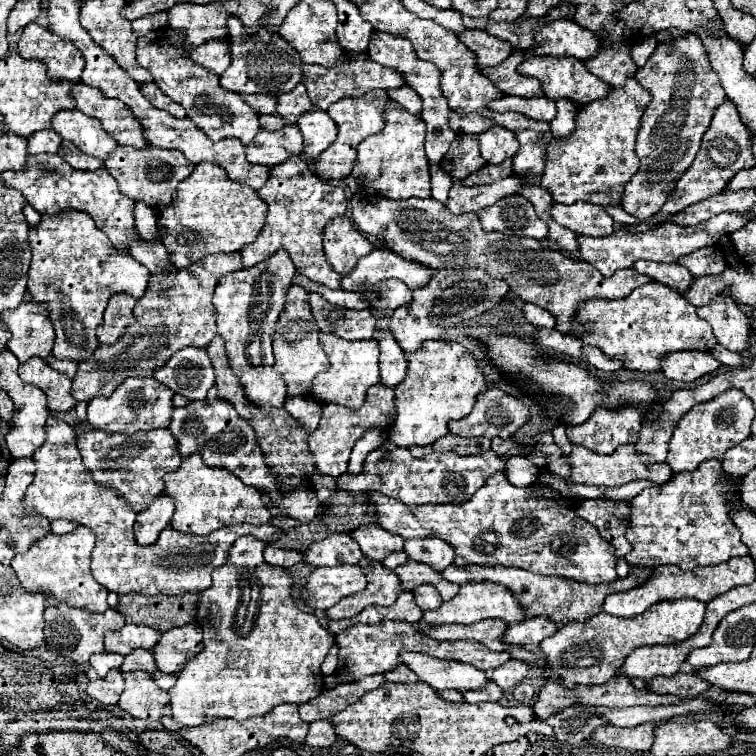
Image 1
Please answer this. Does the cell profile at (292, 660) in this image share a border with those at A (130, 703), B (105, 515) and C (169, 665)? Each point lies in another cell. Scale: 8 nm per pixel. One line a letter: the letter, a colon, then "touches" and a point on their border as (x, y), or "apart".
A: touches (169, 704)
B: touches (227, 556)
C: touches (200, 651)

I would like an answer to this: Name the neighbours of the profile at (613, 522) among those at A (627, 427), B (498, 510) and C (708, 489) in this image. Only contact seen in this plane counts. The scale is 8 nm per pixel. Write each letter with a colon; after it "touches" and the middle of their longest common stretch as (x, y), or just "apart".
A: apart
B: touches (597, 531)
C: touches (627, 541)

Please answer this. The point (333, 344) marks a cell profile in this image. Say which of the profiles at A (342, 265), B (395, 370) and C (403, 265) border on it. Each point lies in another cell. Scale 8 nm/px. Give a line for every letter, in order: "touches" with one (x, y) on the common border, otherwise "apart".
A: apart
B: touches (378, 358)
C: apart

